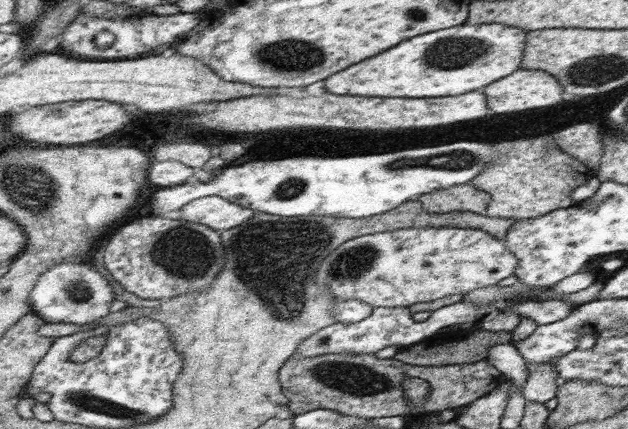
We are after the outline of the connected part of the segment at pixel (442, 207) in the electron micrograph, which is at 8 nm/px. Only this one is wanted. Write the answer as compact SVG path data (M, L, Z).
M471 182L458 184L458 186L434 190L422 195L419 203L428 214L446 212L474 212L481 214L488 209L490 193L477 189Z

